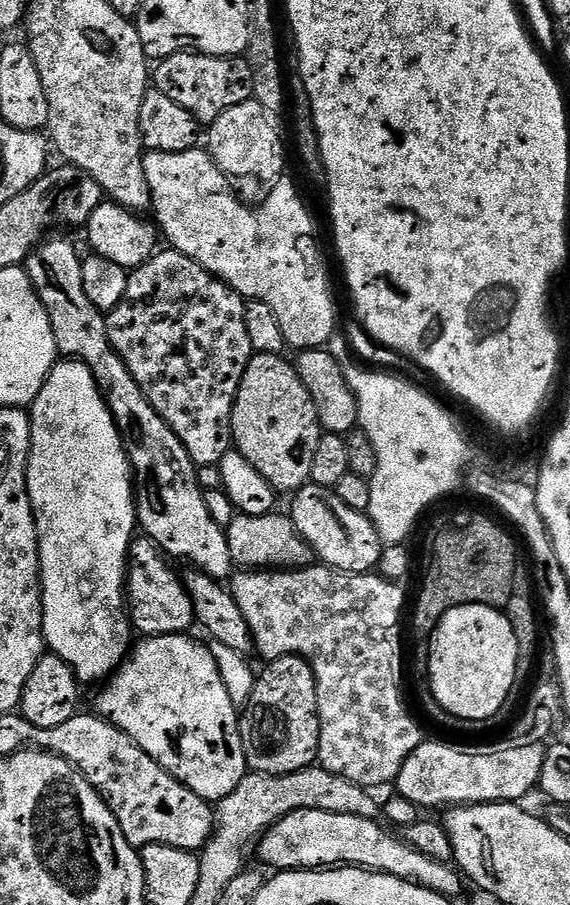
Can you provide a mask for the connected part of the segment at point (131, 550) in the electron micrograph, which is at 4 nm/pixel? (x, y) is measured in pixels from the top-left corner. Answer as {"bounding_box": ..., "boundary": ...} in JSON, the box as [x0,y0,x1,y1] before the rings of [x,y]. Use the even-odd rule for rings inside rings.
{"bounding_box":[126,538,194,637],"boundary":[[[147,538],[133,539],[128,548],[126,569],[126,611],[130,624],[141,637],[179,636],[194,624],[192,603],[183,579],[172,573],[169,557],[161,552],[160,545]]]}

